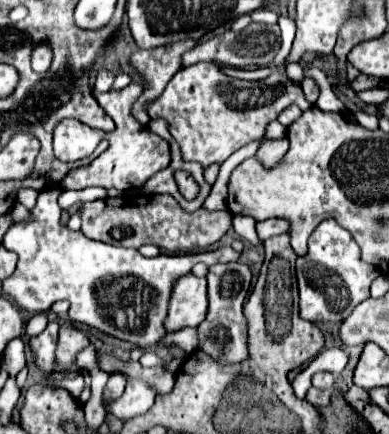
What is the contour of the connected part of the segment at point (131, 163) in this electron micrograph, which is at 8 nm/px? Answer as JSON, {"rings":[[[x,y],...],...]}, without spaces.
{"rings":[[[128,84],[122,90],[110,90],[106,94],[94,94],[98,104],[102,106],[102,110],[114,120],[116,130],[112,130],[110,138],[110,146],[108,150],[104,150],[90,166],[78,168],[78,170],[98,170],[98,174],[68,174],[62,180],[62,188],[66,190],[82,190],[88,186],[102,186],[102,188],[116,188],[120,192],[124,190],[140,190],[150,178],[152,174],[164,170],[171,162],[170,146],[164,138],[160,138],[158,134],[150,132],[146,126],[142,126],[134,114],[132,114],[132,106],[134,102],[140,98],[144,86],[142,84]]]}

